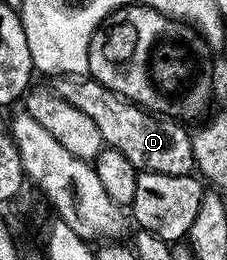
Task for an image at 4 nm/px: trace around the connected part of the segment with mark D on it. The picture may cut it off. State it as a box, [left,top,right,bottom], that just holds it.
[51,74,192,176]

